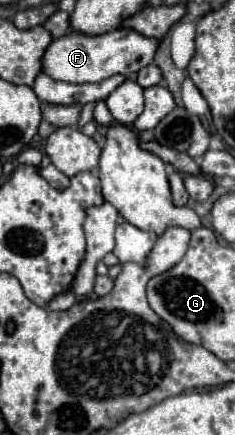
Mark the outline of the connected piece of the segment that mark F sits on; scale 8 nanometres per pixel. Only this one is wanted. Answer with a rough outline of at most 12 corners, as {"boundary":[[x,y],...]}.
{"boundary":[[128,28],[52,40],[42,72],[74,84],[148,66],[158,40]]}

